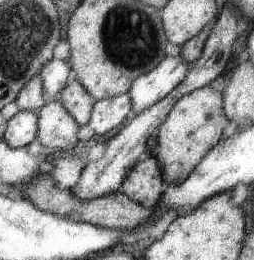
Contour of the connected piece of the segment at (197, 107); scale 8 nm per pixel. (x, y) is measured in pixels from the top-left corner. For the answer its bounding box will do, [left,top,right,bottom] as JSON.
[151,86,229,184]

